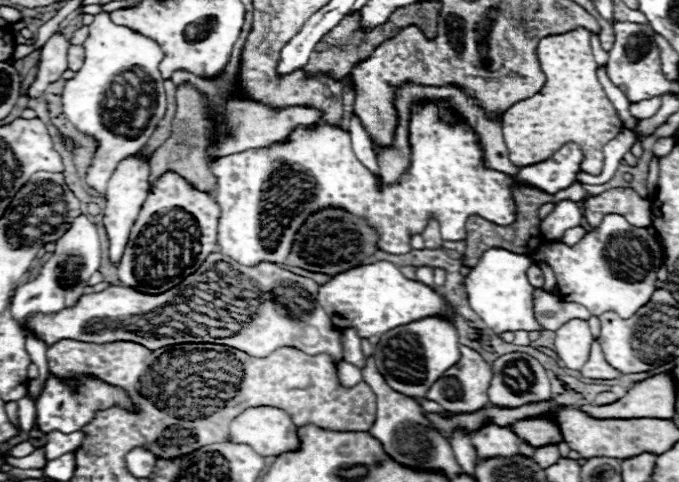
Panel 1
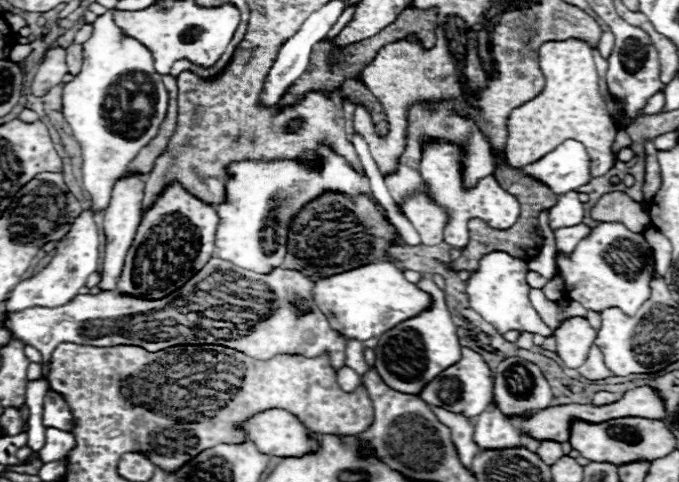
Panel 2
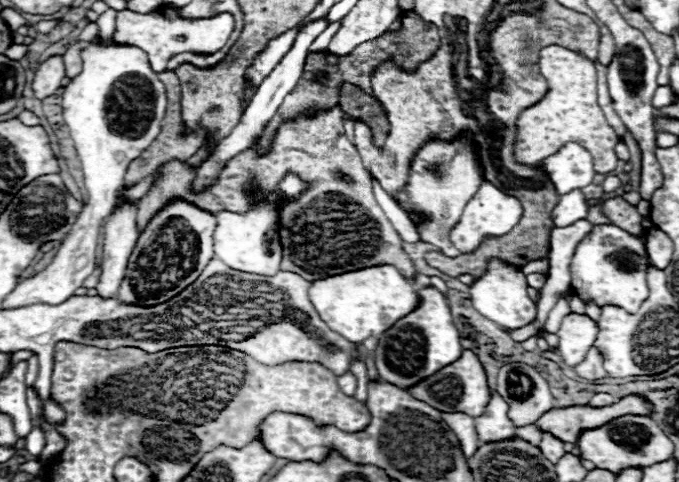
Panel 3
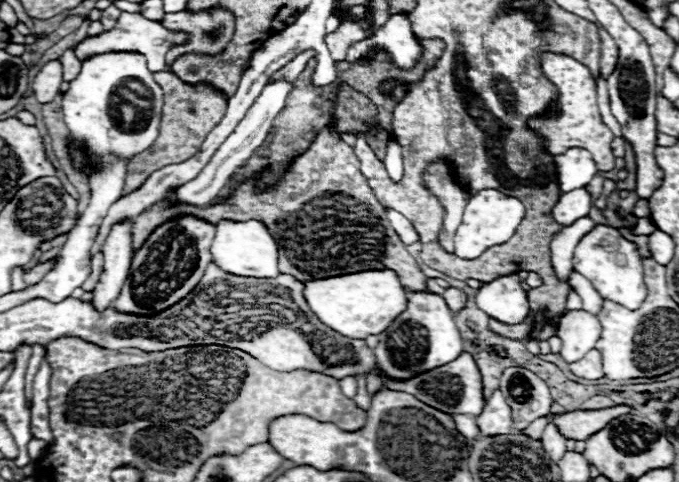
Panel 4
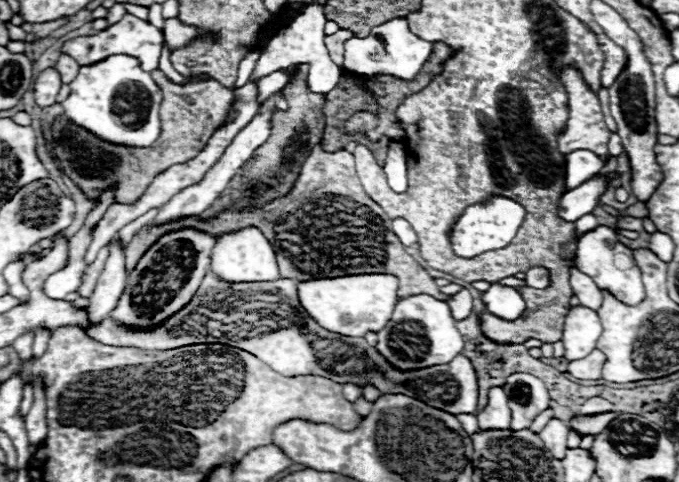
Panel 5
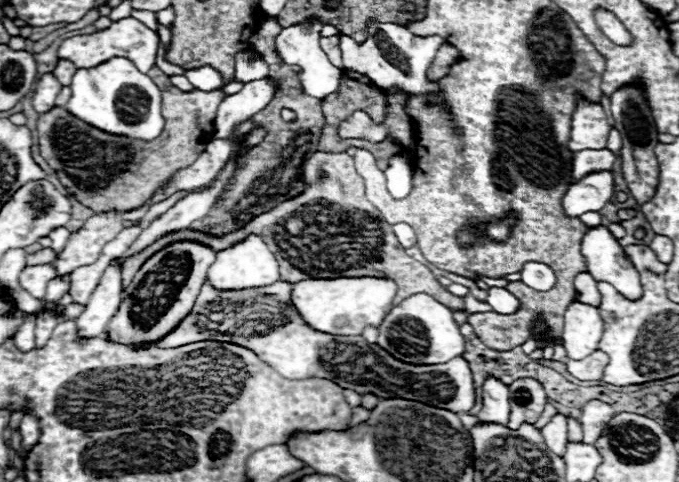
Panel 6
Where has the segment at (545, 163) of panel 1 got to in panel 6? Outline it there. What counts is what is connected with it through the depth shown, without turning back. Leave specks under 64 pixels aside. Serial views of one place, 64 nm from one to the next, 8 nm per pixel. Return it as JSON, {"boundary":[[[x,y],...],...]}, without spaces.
{"boundary":[[[608,148],[576,152],[574,160],[572,160],[572,182],[580,180],[584,174],[590,174],[596,170],[612,170],[616,158],[618,156]]]}

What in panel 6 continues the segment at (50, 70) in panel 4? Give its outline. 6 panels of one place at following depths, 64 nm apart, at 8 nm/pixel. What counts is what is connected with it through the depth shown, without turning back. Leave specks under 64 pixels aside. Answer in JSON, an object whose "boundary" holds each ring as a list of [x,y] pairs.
{"boundary":[[[44,74],[38,84],[36,84],[36,90],[34,90],[34,96],[32,96],[32,106],[38,114],[46,114],[50,112],[56,104],[56,96],[60,92],[60,82],[52,76],[52,74]]]}

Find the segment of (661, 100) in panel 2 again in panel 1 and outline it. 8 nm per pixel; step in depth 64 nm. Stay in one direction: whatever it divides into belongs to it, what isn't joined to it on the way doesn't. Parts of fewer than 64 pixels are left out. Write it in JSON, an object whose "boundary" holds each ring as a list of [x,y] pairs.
{"boundary":[[[652,98],[652,100],[644,100],[640,104],[630,106],[630,114],[638,120],[640,118],[652,118],[658,112],[658,108],[660,108],[660,98]]]}

